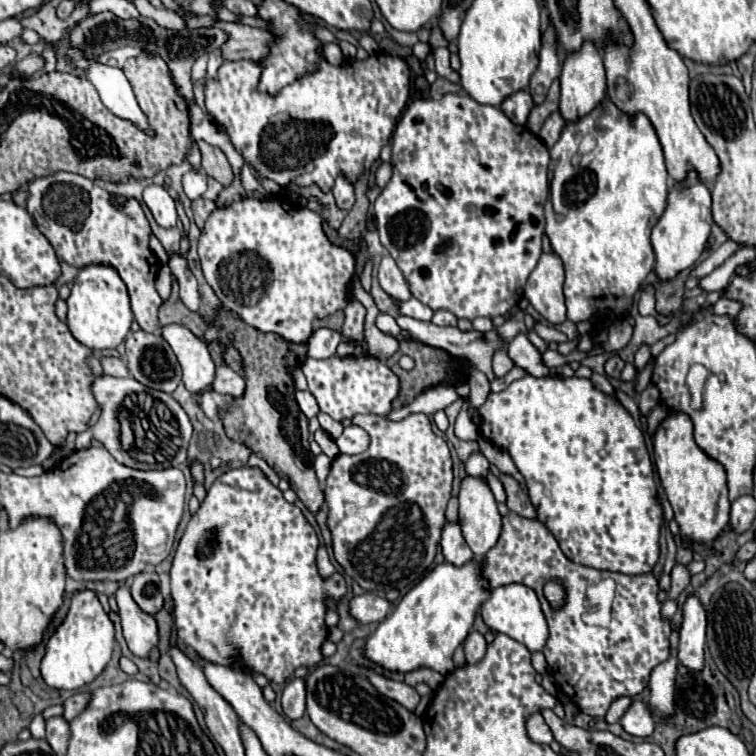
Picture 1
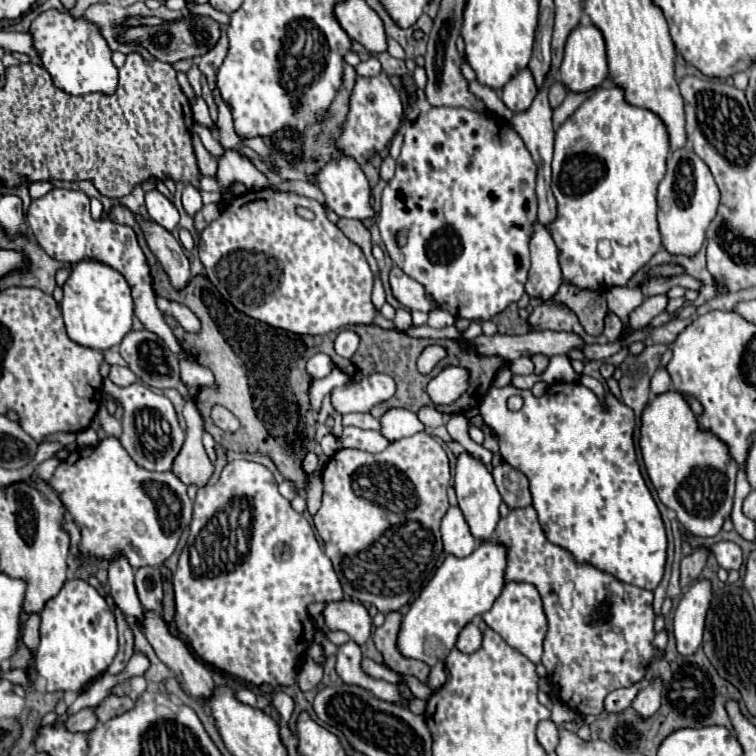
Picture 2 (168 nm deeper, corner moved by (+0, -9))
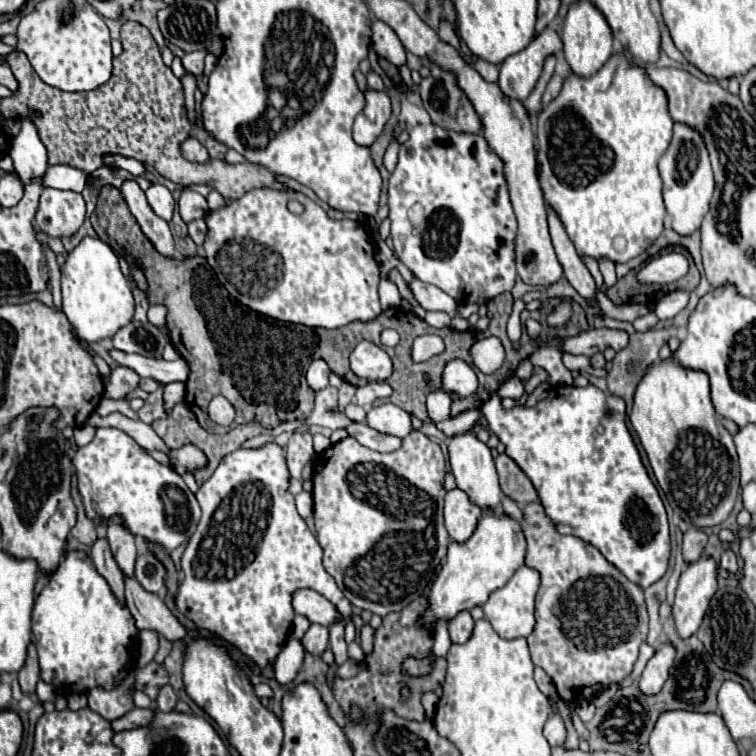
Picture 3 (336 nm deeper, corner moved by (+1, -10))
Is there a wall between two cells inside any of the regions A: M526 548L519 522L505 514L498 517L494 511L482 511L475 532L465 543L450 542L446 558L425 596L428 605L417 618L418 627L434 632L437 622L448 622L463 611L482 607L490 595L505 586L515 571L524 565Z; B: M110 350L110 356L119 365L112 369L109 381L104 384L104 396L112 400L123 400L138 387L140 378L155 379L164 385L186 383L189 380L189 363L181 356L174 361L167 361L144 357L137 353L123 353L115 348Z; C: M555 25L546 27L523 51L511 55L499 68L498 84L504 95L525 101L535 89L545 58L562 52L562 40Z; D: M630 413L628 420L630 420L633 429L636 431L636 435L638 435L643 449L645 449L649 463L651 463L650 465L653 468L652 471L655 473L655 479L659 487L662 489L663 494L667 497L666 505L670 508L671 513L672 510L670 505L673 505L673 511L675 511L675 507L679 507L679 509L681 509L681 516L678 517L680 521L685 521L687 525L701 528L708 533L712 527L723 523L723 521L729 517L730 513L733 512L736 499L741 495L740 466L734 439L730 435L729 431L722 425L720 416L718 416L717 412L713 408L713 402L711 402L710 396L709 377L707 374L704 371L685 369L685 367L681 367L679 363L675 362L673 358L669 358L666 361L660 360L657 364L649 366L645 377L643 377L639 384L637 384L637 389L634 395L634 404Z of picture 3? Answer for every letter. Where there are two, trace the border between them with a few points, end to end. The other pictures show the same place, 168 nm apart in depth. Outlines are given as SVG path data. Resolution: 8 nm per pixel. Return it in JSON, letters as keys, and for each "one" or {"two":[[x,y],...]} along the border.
{"A":"one","B":{"two":[[119,365],[128,366],[140,377]]},"C":"one","D":"one"}

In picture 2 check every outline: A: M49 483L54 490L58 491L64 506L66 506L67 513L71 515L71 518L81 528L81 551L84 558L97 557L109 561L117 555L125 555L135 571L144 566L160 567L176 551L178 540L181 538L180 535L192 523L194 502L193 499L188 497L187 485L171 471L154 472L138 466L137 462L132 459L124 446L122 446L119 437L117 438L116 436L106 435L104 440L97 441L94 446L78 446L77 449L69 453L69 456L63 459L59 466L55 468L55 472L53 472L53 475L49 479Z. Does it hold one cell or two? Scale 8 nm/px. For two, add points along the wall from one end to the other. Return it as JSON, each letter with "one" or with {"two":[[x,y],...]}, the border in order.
{"A":"one"}

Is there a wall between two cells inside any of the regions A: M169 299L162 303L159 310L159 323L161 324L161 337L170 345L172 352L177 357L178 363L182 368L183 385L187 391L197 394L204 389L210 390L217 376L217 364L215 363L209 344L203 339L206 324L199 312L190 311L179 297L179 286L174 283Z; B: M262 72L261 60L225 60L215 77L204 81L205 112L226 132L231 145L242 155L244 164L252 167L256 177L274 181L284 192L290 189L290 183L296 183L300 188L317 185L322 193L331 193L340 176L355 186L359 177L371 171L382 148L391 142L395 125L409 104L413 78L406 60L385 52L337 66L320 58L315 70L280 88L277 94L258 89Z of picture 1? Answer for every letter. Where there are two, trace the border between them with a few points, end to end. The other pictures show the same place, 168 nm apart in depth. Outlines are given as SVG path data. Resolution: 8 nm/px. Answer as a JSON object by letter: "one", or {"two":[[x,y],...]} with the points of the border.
{"A":{"two":[[161,326],[171,323],[182,324],[202,338]]},"B":"one"}

